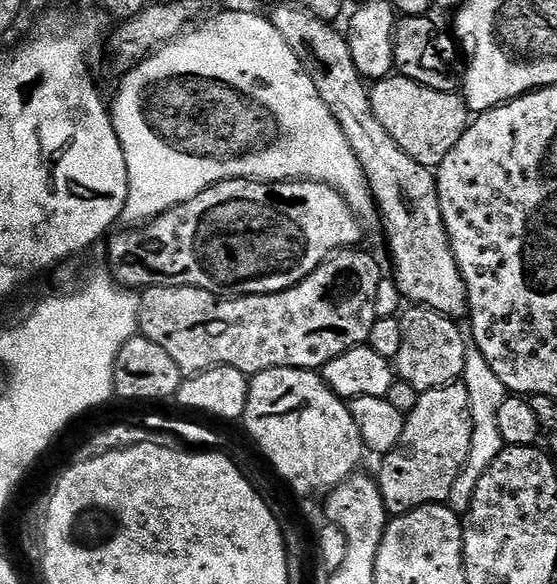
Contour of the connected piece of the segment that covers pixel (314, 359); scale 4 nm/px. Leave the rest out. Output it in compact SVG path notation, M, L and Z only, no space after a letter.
M342 249L310 273L299 285L295 285L286 291L280 291L274 295L245 295L242 299L223 299L219 295L212 295L203 289L194 287L147 287L140 292L137 305L137 325L140 334L146 339L155 341L155 345L161 346L171 356L171 361L179 365L182 373L200 373L210 371L213 367L230 367L239 369L244 375L258 375L260 371L275 369L276 367L298 367L304 371L317 371L323 369L332 359L347 353L352 347L360 347L368 344L371 325L375 325L378 319L375 313L375 293L379 289L379 281L383 278L381 267L362 249Z

